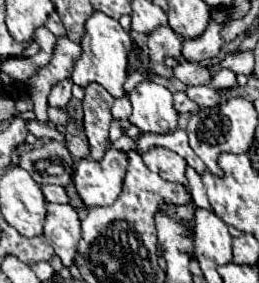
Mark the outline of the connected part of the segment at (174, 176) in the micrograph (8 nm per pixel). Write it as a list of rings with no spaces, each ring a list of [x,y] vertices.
[[[151,147],[147,153],[143,153],[143,161],[151,171],[155,171],[157,175],[161,175],[171,183],[181,183],[181,185],[187,183],[187,177],[185,177],[187,163],[177,153],[165,147]]]

